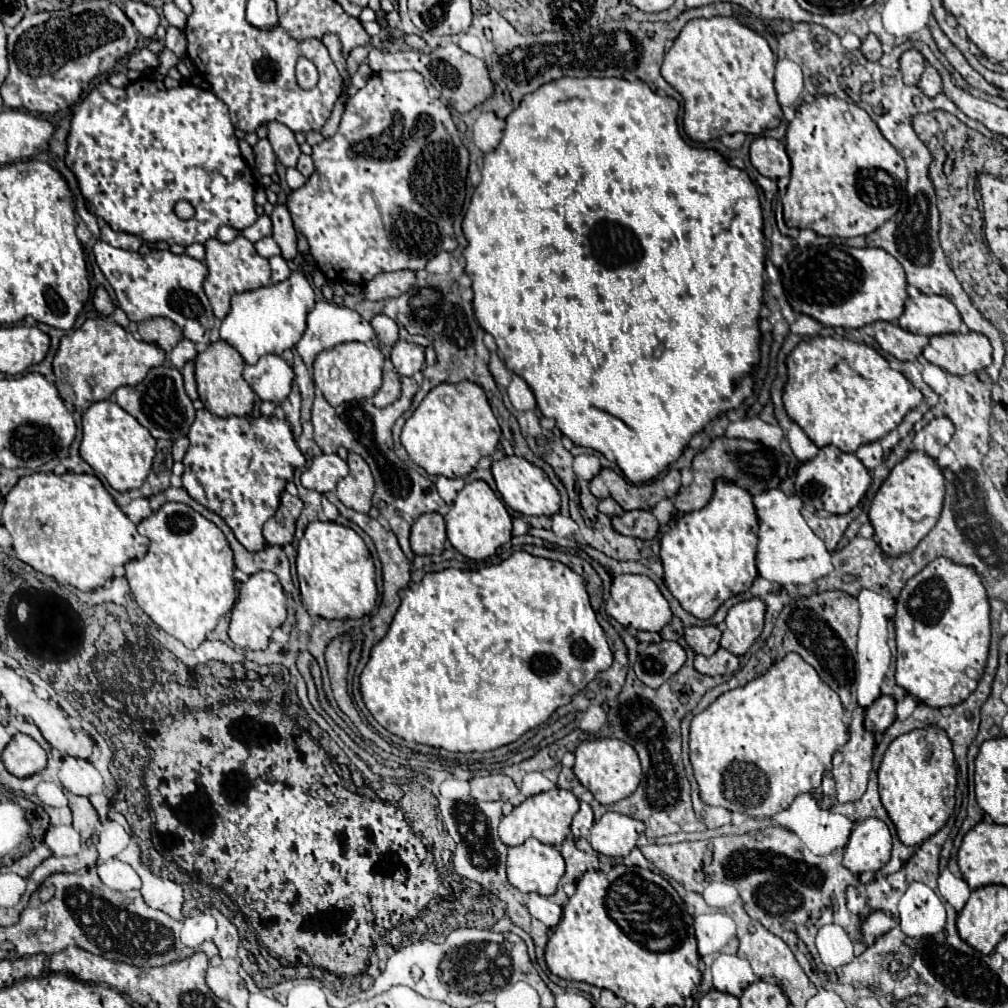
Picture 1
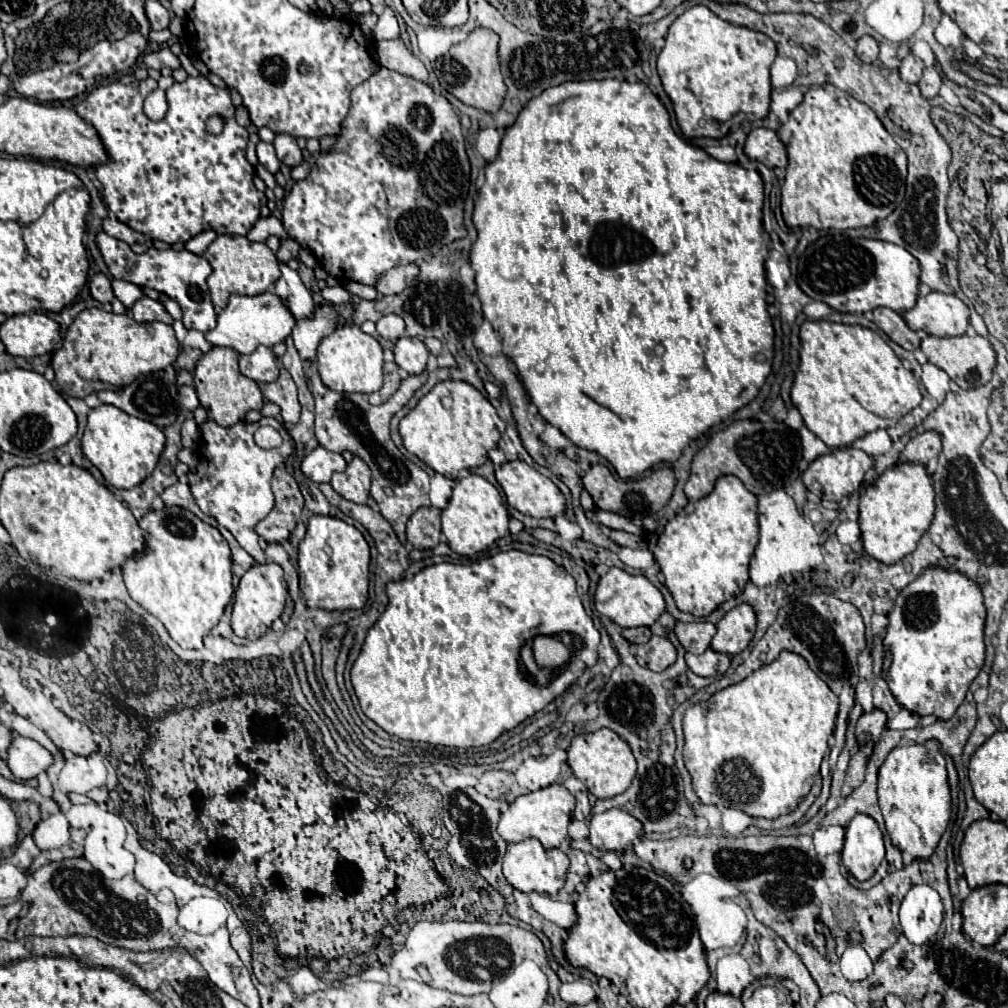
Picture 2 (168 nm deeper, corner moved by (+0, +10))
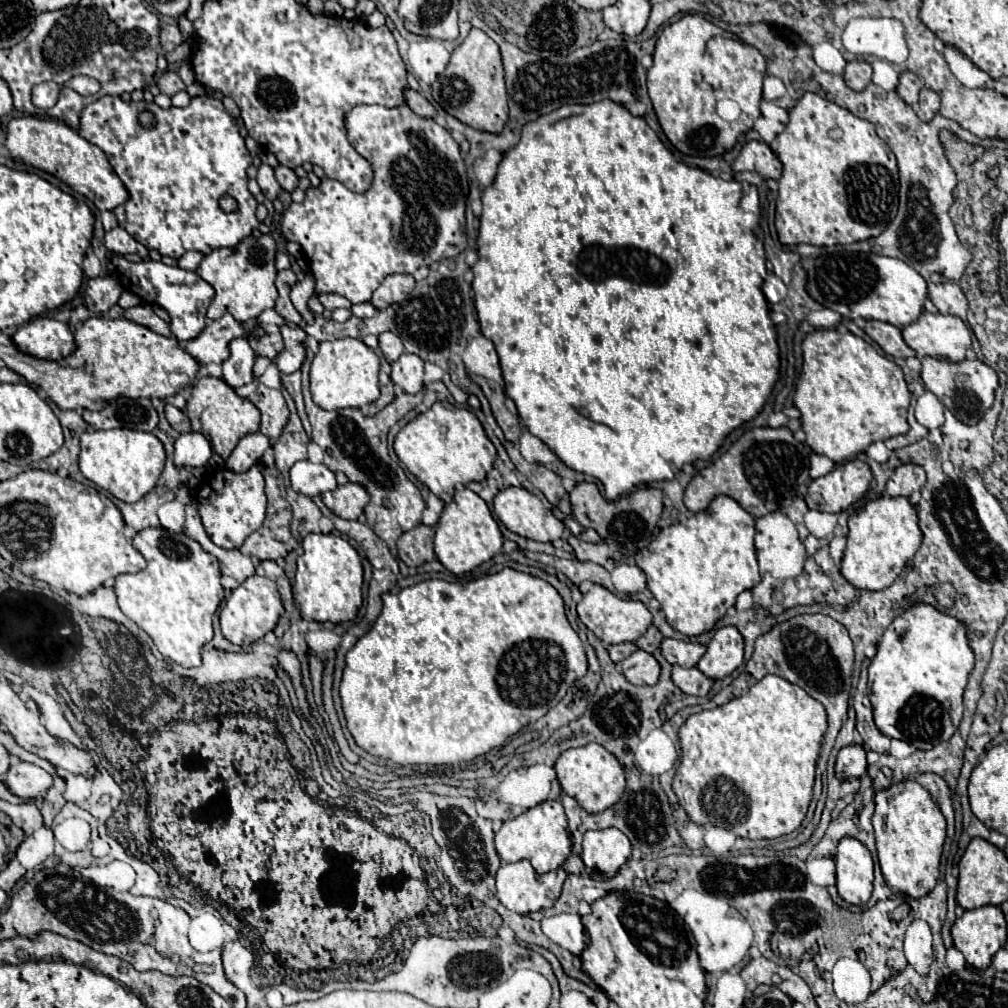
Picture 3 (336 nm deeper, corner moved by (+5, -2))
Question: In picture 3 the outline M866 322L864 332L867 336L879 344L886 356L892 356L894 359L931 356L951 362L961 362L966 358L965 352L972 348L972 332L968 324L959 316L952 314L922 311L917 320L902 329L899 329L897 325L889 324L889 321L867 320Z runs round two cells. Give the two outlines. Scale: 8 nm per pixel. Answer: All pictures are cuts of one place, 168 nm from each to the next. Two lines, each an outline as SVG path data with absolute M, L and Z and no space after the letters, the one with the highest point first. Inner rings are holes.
M922 311L922 314L911 324L902 327L902 336L905 344L909 345L916 352L916 357L931 356L942 358L951 362L961 362L966 358L967 350L971 349L972 332L968 324L959 316L952 314L929 313Z
M867 320L864 332L883 349L886 356L894 359L906 359L916 357L916 352L905 344L901 329L897 325L889 324L889 321Z

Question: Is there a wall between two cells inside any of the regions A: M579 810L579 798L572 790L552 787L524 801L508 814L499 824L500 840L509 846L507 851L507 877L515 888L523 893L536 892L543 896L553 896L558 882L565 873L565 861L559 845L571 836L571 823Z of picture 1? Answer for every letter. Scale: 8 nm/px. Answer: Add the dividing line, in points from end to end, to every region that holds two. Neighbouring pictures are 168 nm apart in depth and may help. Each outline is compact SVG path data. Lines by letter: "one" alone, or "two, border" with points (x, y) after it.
A: two, border (557, 846), (540, 841), (535, 837), (528, 837), (518, 845), (509, 847)

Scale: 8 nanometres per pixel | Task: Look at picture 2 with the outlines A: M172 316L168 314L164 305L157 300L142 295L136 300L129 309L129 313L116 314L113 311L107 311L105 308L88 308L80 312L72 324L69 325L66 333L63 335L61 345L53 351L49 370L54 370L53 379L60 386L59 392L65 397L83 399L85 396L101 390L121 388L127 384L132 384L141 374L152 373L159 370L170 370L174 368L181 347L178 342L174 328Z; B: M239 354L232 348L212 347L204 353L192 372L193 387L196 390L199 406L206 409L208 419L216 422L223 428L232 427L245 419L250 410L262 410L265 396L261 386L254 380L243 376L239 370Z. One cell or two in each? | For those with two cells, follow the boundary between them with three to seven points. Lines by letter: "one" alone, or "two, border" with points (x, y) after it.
A: two, border (129, 312), (137, 321), (159, 320), (170, 325)
B: one

